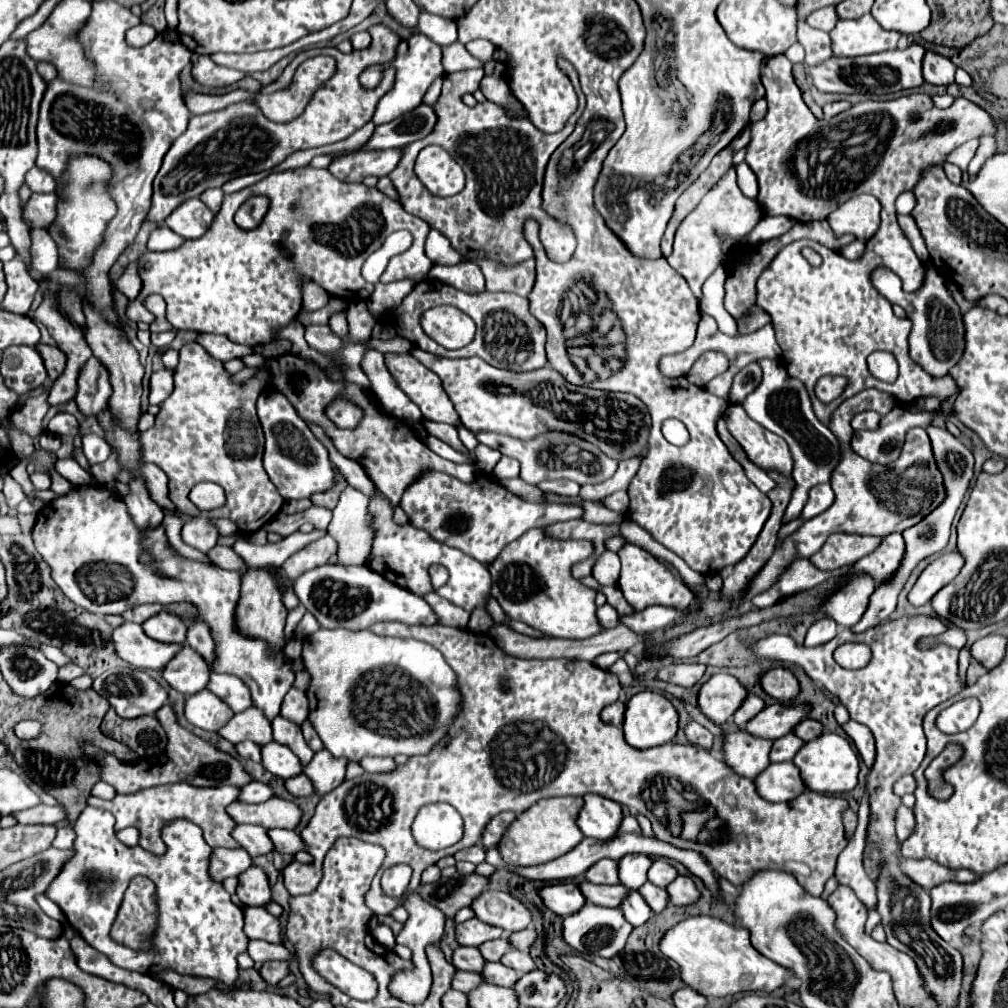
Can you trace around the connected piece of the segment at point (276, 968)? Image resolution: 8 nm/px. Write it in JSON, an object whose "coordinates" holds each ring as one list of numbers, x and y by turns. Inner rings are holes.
{"coordinates":[[267,961,267,963,263,963,263,967,259,969,259,975,261,975,269,985,277,985,287,973,289,973,289,965,287,965,285,961]]}

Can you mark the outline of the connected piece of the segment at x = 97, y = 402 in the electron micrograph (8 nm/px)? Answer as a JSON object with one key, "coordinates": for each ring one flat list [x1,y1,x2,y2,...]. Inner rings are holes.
{"coordinates":[[91,357,85,363,85,369,81,369,79,377,79,389,75,397,79,411,85,417,99,417,109,405,107,403,109,397,111,397,109,373,101,365,101,361,97,361,97,357]]}

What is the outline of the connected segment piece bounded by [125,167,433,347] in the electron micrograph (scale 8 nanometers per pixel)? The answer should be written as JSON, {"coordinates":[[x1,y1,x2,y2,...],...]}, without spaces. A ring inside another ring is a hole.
{"coordinates":[[301,167,285,171,285,175,267,175,251,187,225,195,213,225,203,237,185,241,181,247,171,251,143,253,139,257,139,277,143,289,137,299,129,301,125,315,135,323,151,323,155,317,143,307,143,299,151,293,159,293,167,303,165,317,171,325,175,325,175,329,217,333,247,347,263,345,273,341,279,327,297,317,301,305,301,273,317,281,333,297,347,301,367,299,375,285,367,283,362,277,362,266,367,257,383,245,387,235,399,229,407,229,413,235,413,245,405,253,391,257,379,279,381,283,403,277,411,277,415,281,427,278,433,263,427,259,423,243,431,227,423,219,405,213,397,199,391,199,381,191,373,195,363,183,339,181,327,169],[293,185,301,185,299,195,303,203,299,205,303,207,303,219,293,219],[259,193,265,193,271,199,265,219,255,229,237,227,233,221,235,211,247,197],[279,245,285,245,291,251,291,259,285,259,279,253]]}

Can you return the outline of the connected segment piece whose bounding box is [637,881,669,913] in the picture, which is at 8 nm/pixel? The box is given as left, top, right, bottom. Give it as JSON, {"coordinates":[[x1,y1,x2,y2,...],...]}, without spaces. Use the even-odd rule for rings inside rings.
{"coordinates":[[645,883,641,885,641,889,637,889,641,893,641,897,647,901,647,905,653,909,653,913,659,913,661,909,665,909,667,905,667,891,661,889,661,887,655,887,653,883]]}

